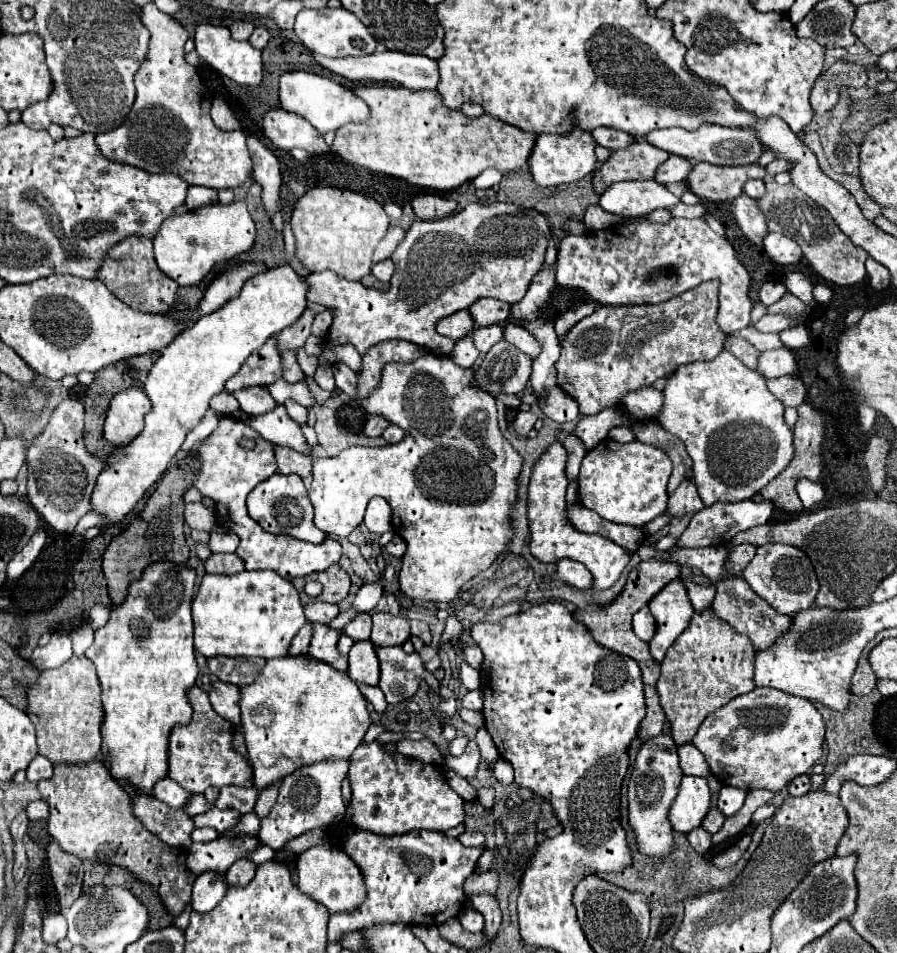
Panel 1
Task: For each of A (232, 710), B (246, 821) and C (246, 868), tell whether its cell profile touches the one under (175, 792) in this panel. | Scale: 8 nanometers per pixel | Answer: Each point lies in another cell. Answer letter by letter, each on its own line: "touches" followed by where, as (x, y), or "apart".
A: apart
B: apart
C: apart

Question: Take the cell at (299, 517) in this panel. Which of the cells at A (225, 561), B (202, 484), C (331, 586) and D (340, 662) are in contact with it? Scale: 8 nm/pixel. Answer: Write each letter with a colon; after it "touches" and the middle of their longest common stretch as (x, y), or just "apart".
A: apart
B: touches (251, 516)
C: apart
D: apart

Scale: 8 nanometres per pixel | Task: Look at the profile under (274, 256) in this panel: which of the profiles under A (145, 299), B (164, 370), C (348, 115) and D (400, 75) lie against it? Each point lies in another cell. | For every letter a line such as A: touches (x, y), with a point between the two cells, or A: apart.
A: apart
B: touches (278, 265)
C: apart
D: apart

